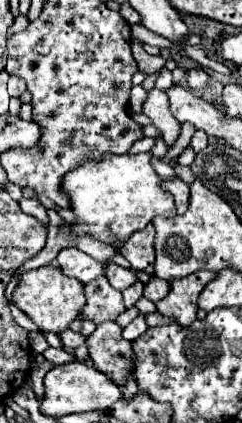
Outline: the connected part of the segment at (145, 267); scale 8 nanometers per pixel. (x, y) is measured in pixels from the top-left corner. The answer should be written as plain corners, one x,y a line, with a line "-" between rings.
148,225
140,231
136,231
124,245
118,253
122,253
132,269
138,269
138,271
146,271
146,273
152,273
154,271
154,227

